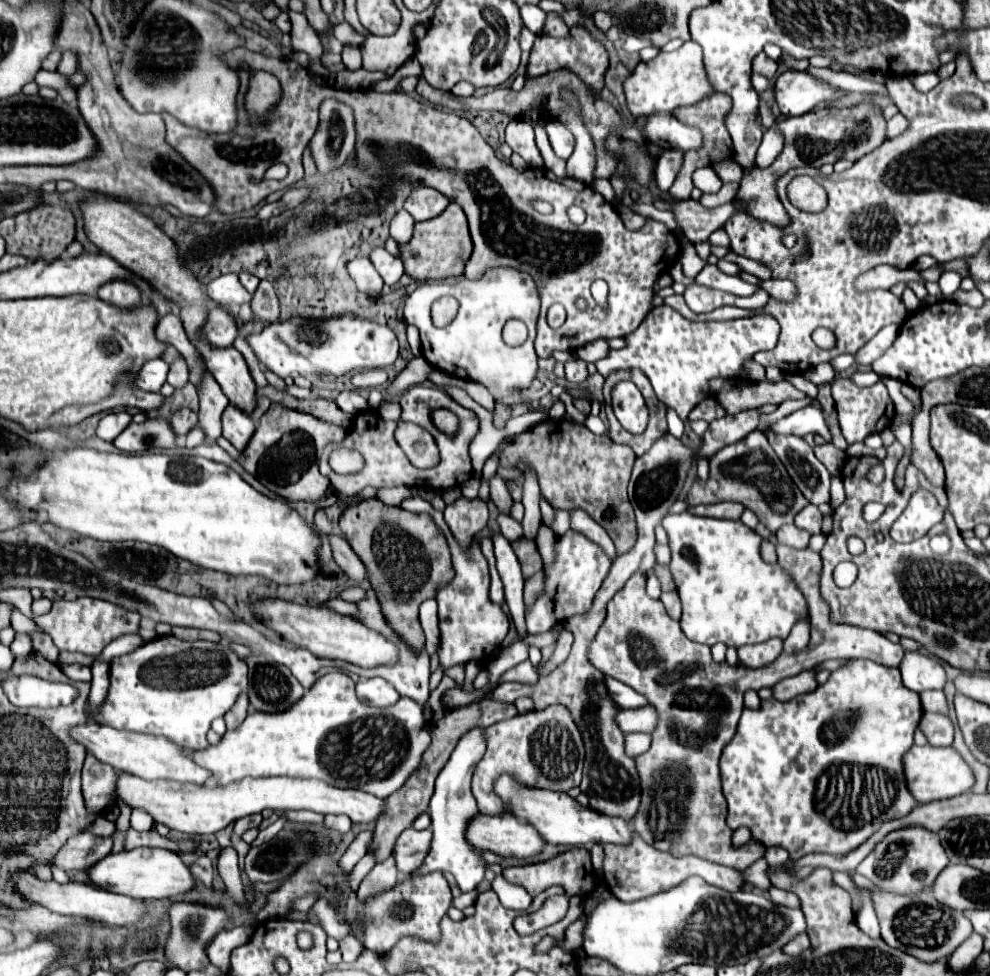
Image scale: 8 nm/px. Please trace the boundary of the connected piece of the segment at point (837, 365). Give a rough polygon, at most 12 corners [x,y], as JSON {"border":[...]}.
{"border":[[838,355],[831,360],[836,373],[845,371],[855,363],[854,355]]}

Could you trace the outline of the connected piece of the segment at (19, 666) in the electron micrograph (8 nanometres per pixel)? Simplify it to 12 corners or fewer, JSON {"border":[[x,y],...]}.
{"border":[[32,652],[16,658],[12,674],[66,678],[56,664]]}

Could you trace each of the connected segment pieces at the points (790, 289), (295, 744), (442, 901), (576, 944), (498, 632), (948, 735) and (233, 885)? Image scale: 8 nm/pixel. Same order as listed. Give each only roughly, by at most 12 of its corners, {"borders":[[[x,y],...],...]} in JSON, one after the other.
{"borders":[[[790,280],[760,284],[778,300],[792,300],[796,292]],[[330,672],[188,756],[212,784],[316,778],[388,798],[430,744],[422,706]],[[440,872],[412,874],[366,900],[344,918],[380,956],[404,936],[438,942],[452,894]],[[574,922],[566,928],[562,948],[574,952],[580,948],[580,930],[584,922]],[[420,496],[444,532],[454,580],[436,594],[440,668],[490,658],[510,622],[488,598],[478,544],[464,552],[442,512]],[[924,712],[918,722],[932,746],[950,746],[948,716]],[[235,849],[220,850],[217,869],[228,893],[244,900]]]}

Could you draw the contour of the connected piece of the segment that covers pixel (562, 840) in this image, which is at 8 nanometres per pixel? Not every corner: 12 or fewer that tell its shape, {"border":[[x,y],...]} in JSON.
{"border":[[502,774],[496,796],[548,844],[624,844],[632,822]]}

